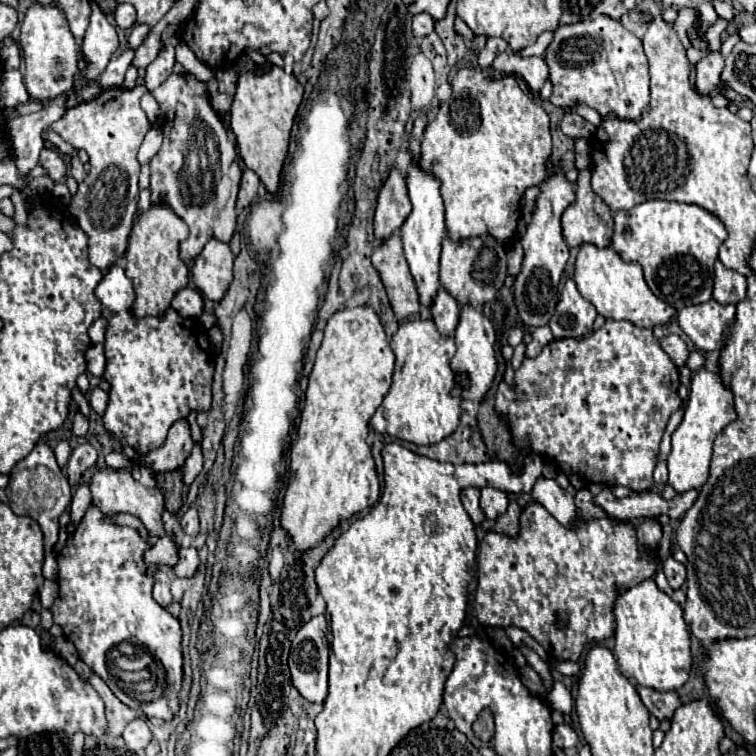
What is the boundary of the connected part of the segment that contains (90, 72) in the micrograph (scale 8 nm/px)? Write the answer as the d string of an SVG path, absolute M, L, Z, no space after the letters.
M92 4L92 16L88 32L82 40L82 58L86 62L86 68L82 70L82 76L90 82L96 82L104 68L110 62L112 52L118 48L118 36L116 28L106 20L106 16L100 12L96 4Z

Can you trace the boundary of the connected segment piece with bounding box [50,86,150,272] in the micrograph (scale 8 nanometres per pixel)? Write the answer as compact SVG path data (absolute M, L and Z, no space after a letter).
M136 86L134 90L110 88L102 90L98 98L68 108L64 118L54 122L50 128L58 132L76 150L84 148L90 156L90 172L72 196L68 210L78 220L78 226L88 236L90 262L102 272L110 270L116 260L128 248L128 234L138 212L138 148L150 130L150 122L140 108L140 98L146 86Z

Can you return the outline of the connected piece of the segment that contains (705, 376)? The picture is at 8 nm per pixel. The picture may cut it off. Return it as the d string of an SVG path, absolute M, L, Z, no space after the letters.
M698 370L692 378L688 402L684 408L684 418L680 426L672 434L672 450L668 456L668 484L676 492L686 492L690 488L700 488L710 470L710 458L712 458L712 444L716 436L722 432L724 426L734 422L736 410L734 410L734 394L732 390L722 382L720 374Z

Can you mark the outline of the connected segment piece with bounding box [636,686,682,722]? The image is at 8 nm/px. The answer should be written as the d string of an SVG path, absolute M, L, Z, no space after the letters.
M636 686L636 690L638 690L644 706L648 708L648 712L652 716L656 716L660 722L672 720L678 706L682 706L682 700L676 692L658 692L658 690L646 688L646 686Z

